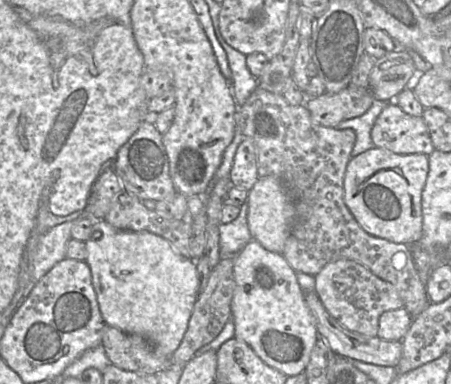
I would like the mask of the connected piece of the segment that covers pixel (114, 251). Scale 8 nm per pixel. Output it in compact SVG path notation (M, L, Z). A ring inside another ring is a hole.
M104 220L93 225L91 235L84 242L87 252L85 262L91 270L92 284L104 322L123 332L147 338L160 353L171 357L184 337L199 293L194 260L180 255L161 236L148 231L120 230Z

